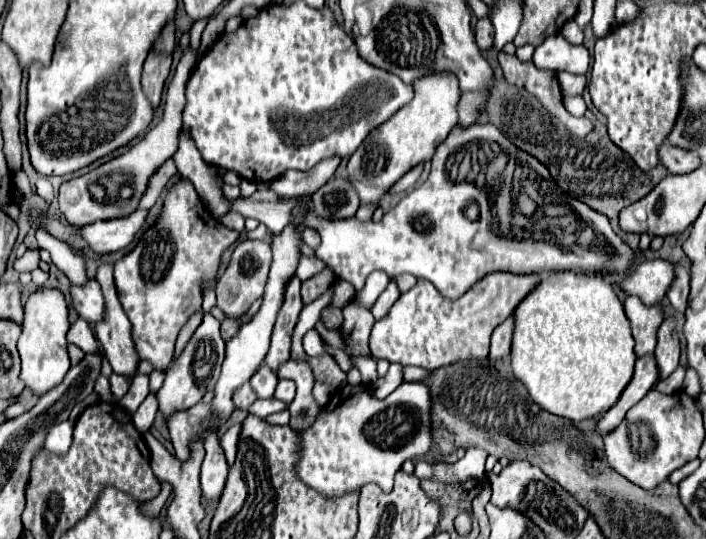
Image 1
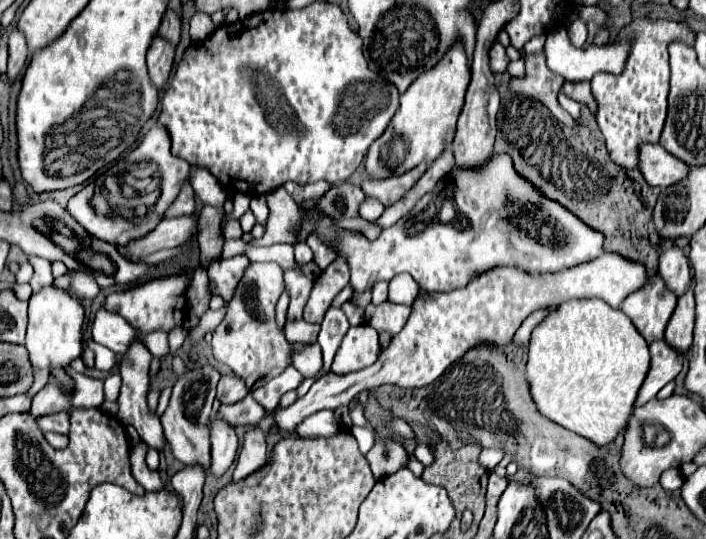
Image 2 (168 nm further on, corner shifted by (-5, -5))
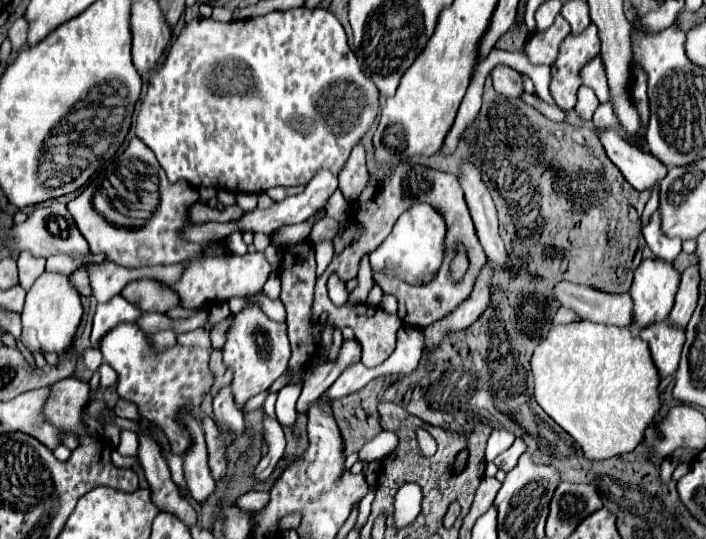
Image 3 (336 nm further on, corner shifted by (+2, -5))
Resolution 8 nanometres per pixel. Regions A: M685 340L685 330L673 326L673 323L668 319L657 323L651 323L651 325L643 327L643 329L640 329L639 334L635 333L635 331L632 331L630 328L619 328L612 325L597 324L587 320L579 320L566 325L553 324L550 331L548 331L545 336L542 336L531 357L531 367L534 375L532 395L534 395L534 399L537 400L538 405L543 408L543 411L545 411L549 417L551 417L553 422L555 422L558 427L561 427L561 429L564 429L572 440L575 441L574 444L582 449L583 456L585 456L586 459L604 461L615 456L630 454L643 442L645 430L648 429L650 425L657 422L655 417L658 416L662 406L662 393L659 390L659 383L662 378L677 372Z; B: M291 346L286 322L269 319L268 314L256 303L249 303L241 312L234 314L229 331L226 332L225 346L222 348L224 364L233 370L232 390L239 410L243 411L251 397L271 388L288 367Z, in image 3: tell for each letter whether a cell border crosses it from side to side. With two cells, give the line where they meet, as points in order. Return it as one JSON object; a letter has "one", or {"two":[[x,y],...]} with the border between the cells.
{"A":{"two":[[638,334],[647,344],[661,378]]},"B":"one"}

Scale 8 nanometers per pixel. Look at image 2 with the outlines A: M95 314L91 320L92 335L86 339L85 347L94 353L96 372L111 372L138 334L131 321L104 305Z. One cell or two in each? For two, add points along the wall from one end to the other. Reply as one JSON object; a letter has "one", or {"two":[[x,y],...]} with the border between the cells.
{"A":{"two":[[91,336],[96,342],[103,344],[118,356]]}}

